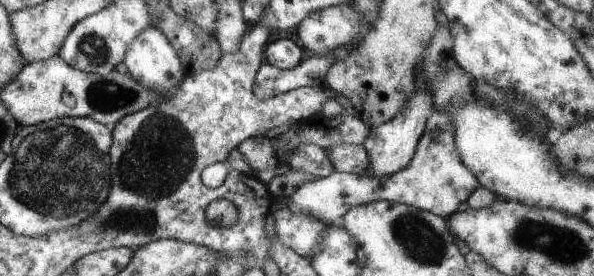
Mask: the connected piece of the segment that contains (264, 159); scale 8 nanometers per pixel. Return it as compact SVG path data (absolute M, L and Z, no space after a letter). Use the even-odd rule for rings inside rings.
M270 135L250 137L240 143L237 149L253 171L280 167L274 147L270 143Z

